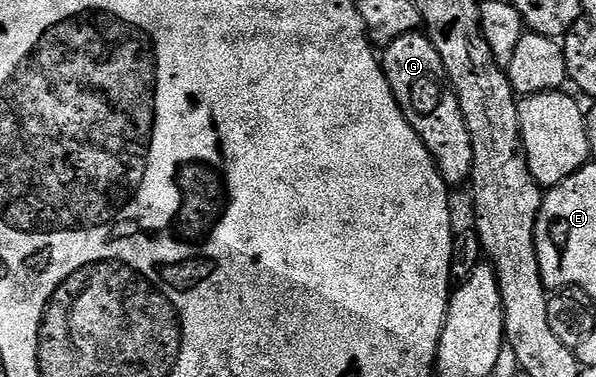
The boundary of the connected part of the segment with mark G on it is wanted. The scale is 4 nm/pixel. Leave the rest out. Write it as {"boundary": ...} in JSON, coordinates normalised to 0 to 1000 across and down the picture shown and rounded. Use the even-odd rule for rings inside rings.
{"boundary":[[[706,82],[669,93],[669,103],[644,122],[636,159],[659,260],[669,273],[683,326],[690,326],[690,337],[716,390],[740,472],[755,496],[773,491],[779,480],[782,488],[794,456],[790,358],[784,347],[770,263],[760,247],[760,228],[753,223],[753,204],[747,196],[743,156],[737,156],[737,135],[730,135],[720,95]]]}

